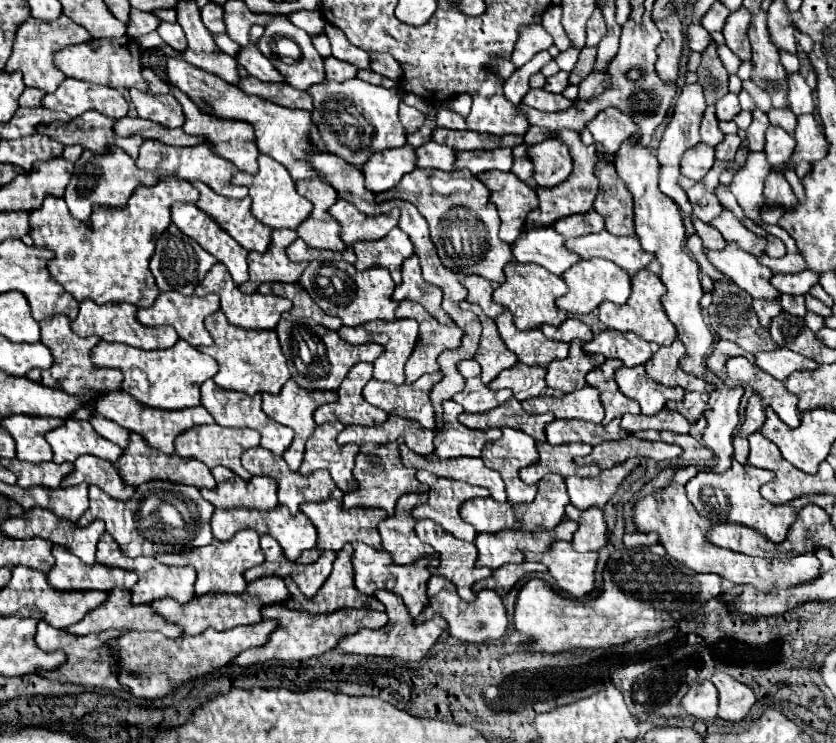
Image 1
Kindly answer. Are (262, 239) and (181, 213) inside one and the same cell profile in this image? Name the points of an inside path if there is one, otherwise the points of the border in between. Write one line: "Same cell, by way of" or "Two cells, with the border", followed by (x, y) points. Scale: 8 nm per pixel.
Two cells, with the border (196, 204), (198, 208), (202, 209), (204, 214), (207, 214), (214, 222), (217, 222), (223, 231), (230, 234), (249, 253)

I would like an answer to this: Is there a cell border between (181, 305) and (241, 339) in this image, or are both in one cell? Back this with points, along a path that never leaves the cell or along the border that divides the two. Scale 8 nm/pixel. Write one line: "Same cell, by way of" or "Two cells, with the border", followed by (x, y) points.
Two cells, with the border (197, 348), (203, 345), (214, 345), (214, 339), (205, 327), (205, 319), (210, 314), (221, 309)

